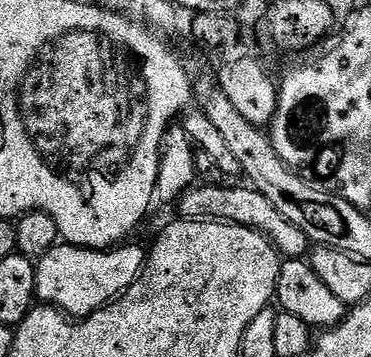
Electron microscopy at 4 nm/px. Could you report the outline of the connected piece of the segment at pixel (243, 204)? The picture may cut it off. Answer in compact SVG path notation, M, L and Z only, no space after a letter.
M226 184L230 186L201 186L195 185L186 191L176 203L183 219L192 222L205 222L213 219L215 222L233 222L235 226L243 226L249 230L260 232L273 244L283 259L305 259L308 254L308 239L296 224L284 220L276 207L259 190L246 184Z

